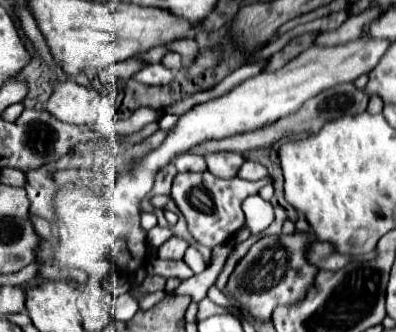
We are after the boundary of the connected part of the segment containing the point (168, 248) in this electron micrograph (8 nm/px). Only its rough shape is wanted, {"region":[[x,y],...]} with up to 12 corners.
{"region":[[181,237],[167,239],[157,255],[161,259],[183,259],[189,243]]}

